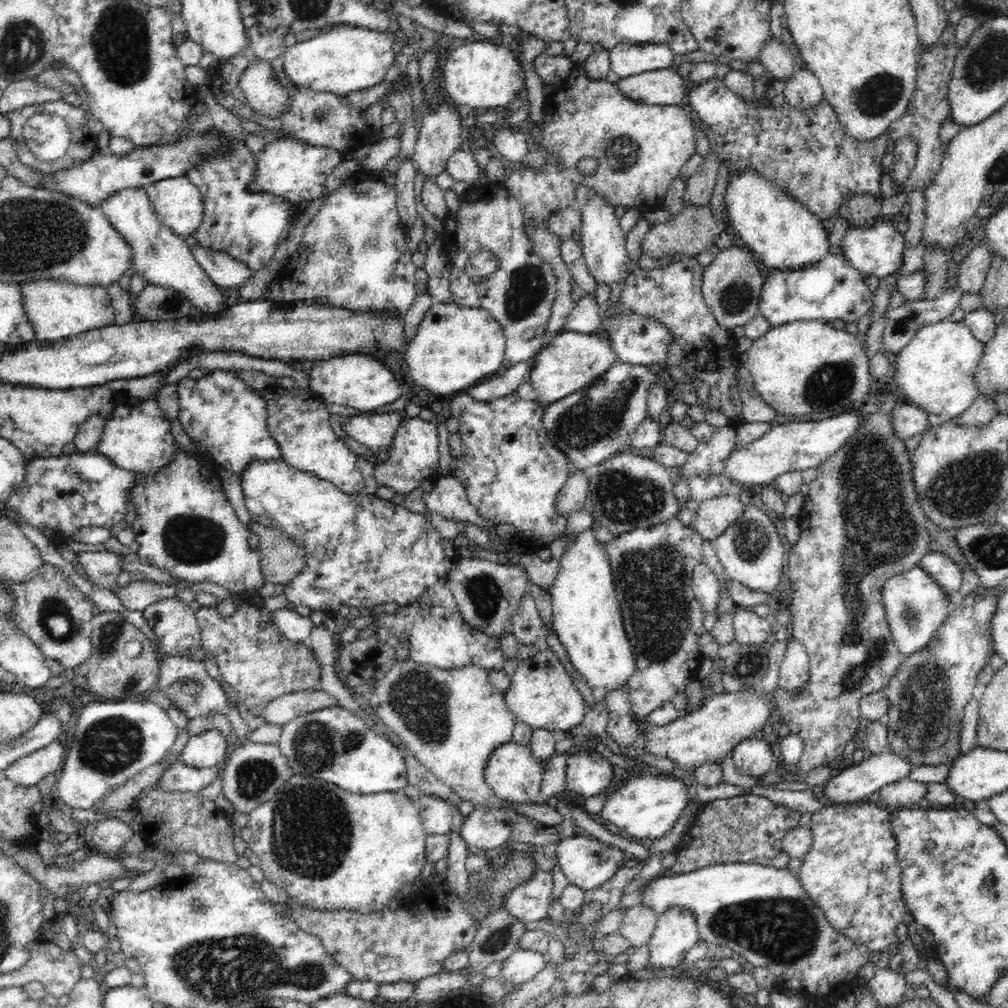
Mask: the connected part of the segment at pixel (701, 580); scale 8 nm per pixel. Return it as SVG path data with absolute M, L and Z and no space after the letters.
M702 562L694 567L692 578L695 597L702 603L702 609L704 609L706 622L704 632L710 632L714 628L712 623L718 617L716 610L720 598L718 577L712 572L712 568L708 564Z

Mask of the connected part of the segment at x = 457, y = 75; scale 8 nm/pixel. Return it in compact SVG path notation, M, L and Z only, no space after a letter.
M465 40L446 58L443 66L445 85L441 93L464 110L507 107L517 98L525 83L525 72L518 65L514 51L486 40Z

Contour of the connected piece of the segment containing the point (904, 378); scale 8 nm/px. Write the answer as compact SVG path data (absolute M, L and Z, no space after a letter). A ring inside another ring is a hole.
M941 320L936 324L927 324L916 332L914 338L902 348L900 352L892 355L896 361L893 378L896 386L902 388L908 402L923 408L929 414L937 414L942 421L962 414L979 396L975 385L975 370L978 361L982 358L985 344L974 338L973 332L963 321Z

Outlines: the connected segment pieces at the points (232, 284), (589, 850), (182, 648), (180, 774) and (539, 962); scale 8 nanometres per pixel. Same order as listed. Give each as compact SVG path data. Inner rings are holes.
M196 245L190 248L200 268L213 283L222 288L240 288L254 274L247 264L238 262L225 252L216 252Z
M577 832L572 837L562 837L557 843L555 858L559 862L566 880L585 891L598 888L604 882L608 882L629 860L629 857L623 850L605 844L583 832Z
M176 596L154 601L143 616L159 639L160 656L197 655L200 650L200 627L196 613Z
M176 761L169 769L160 775L160 780L156 784L166 792L190 792L198 793L208 784L212 784L220 773L222 764L216 764L212 768L194 768Z
M516 949L503 961L498 978L516 984L532 980L547 964L545 955L538 951Z

